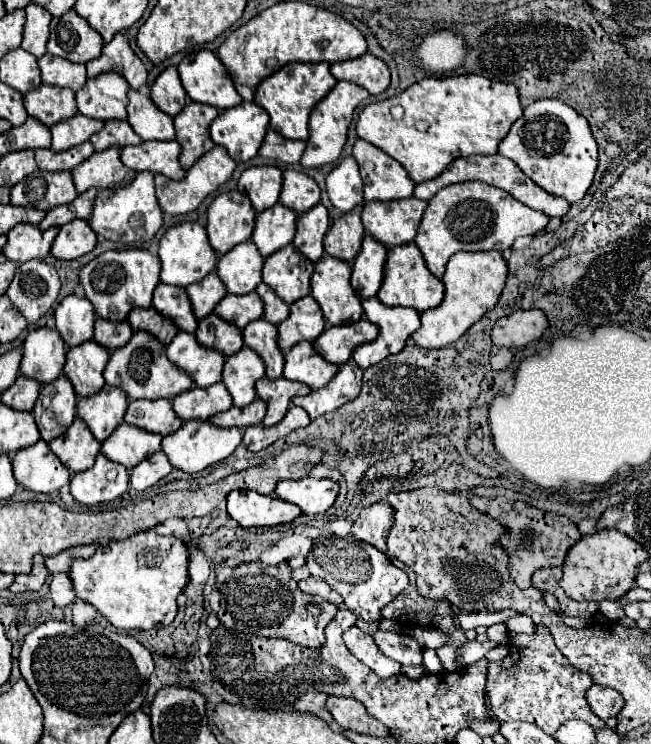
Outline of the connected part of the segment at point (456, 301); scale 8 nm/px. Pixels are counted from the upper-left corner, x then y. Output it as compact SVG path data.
M482 251L482 253L456 253L446 265L442 283L446 287L444 299L438 307L420 313L420 329L412 333L416 345L432 349L446 347L454 343L468 327L472 327L484 313L492 311L498 303L498 297L504 289L508 275L506 261L500 251Z

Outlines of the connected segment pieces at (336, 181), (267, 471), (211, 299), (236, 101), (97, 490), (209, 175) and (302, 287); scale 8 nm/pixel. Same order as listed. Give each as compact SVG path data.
M354 157L342 159L340 165L326 175L328 197L332 205L344 213L364 203L362 189L362 177L358 173L358 163Z
M294 445L268 463L246 469L246 489L260 495L274 495L276 483L282 479L302 479L320 463L322 449L310 445Z
M214 271L208 273L208 277L204 281L198 281L196 285L188 285L186 291L190 295L194 315L198 319L210 315L214 311L214 307L220 303L220 299L226 295L224 283L220 281L220 277Z
M200 49L192 57L186 57L178 65L178 71L192 101L206 103L216 109L230 109L242 103L228 69L210 49Z
M102 453L96 457L94 467L74 473L70 481L72 497L82 505L96 505L112 501L128 489L128 469L110 461Z
M216 145L212 151L208 151L204 157L200 157L194 167L190 167L186 171L184 179L176 181L176 179L170 179L164 175L156 175L156 197L158 197L162 211L170 213L170 215L184 215L184 213L194 211L212 191L216 191L220 185L224 185L232 177L234 169L236 169L236 161L232 161L232 157L228 157L228 151L224 147Z
M292 243L264 261L264 283L270 285L288 305L310 293L310 277L314 265Z

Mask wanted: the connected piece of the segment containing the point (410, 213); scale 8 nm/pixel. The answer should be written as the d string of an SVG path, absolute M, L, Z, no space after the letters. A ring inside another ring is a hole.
M406 197L396 201L366 201L362 211L364 229L388 249L414 241L428 201Z

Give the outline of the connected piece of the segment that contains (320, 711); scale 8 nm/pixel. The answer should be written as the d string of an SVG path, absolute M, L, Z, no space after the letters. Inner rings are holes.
M308 691L304 693L296 703L294 703L294 711L302 711L302 713L310 713L322 721L326 721L328 725L332 723L332 715L326 709L326 693L320 691Z

